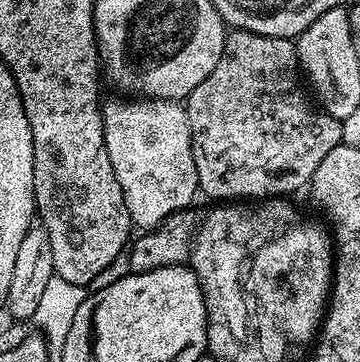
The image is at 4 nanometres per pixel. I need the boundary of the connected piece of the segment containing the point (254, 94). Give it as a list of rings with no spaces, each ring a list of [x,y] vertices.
[[[230,29],[225,35],[219,64],[215,64],[211,76],[207,76],[207,80],[203,80],[203,84],[191,91],[183,102],[191,124],[191,152],[195,156],[200,193],[219,198],[215,200],[266,200],[291,196],[289,194],[296,190],[304,191],[327,152],[342,145],[341,119],[326,114],[307,94],[305,99],[304,93],[294,39]]]

